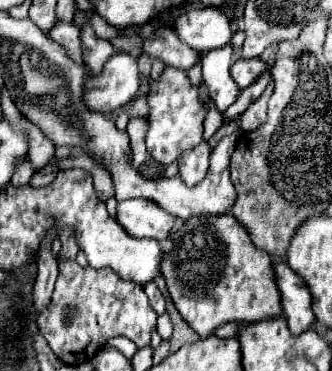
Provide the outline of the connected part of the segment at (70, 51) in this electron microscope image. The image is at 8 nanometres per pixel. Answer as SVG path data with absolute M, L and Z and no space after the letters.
M55 22L55 26L49 30L49 38L57 44L61 44L67 52L67 56L77 62L77 64L85 64L81 58L81 40L79 40L79 28L75 24L63 24L63 22Z

